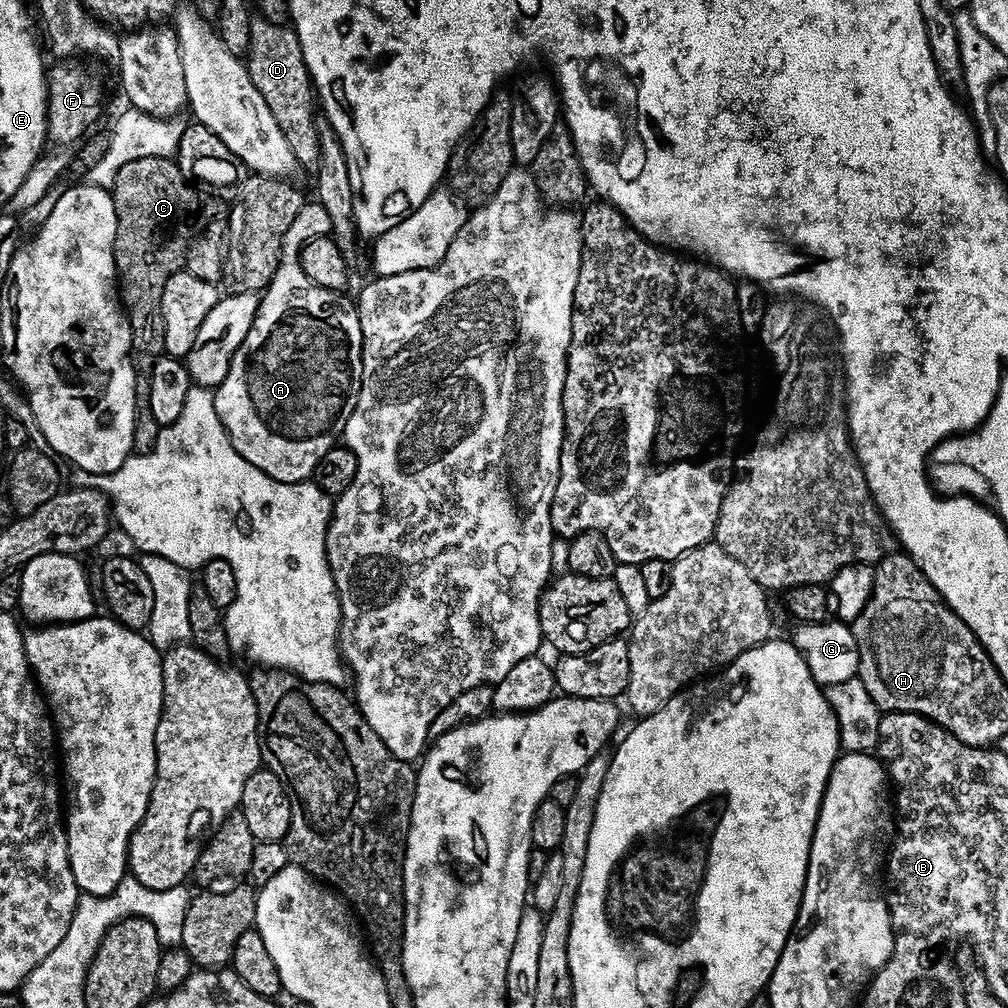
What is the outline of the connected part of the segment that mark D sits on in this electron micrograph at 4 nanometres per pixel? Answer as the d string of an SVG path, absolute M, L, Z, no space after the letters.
M263 18L253 19L246 63L254 86L258 86L258 94L266 98L266 106L270 106L274 122L278 122L278 130L282 130L286 142L290 142L297 165L303 166L308 160L308 140L316 142L319 138L316 130L318 114L312 110L314 89L295 28Z

